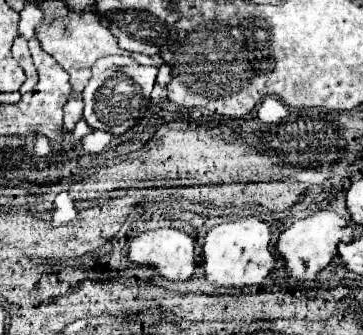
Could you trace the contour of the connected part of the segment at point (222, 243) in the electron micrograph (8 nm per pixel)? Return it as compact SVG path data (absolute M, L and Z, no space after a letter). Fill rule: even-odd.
M253 216L229 220L215 226L205 236L205 246L203 246L205 278L217 288L261 286L265 276L271 272L275 264L275 254L269 252L269 240L271 240L269 226Z

